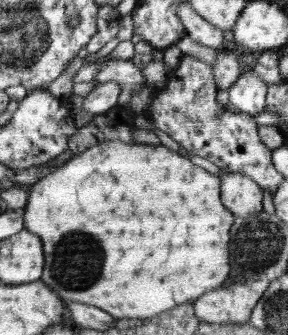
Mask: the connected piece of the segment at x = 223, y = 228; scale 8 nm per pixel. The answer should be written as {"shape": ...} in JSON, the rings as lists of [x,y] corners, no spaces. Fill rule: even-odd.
{"shape":[[[119,140],[99,142],[85,151],[73,155],[57,167],[53,173],[41,177],[29,189],[27,205],[24,208],[24,227],[26,231],[36,234],[45,251],[45,264],[41,280],[64,300],[79,301],[107,311],[116,319],[147,319],[169,311],[177,305],[192,303],[209,291],[220,289],[227,283],[227,275],[231,273],[229,263],[229,243],[231,243],[231,211],[221,202],[221,182],[217,174],[194,165],[189,158],[180,155],[165,145],[131,144]]]}

